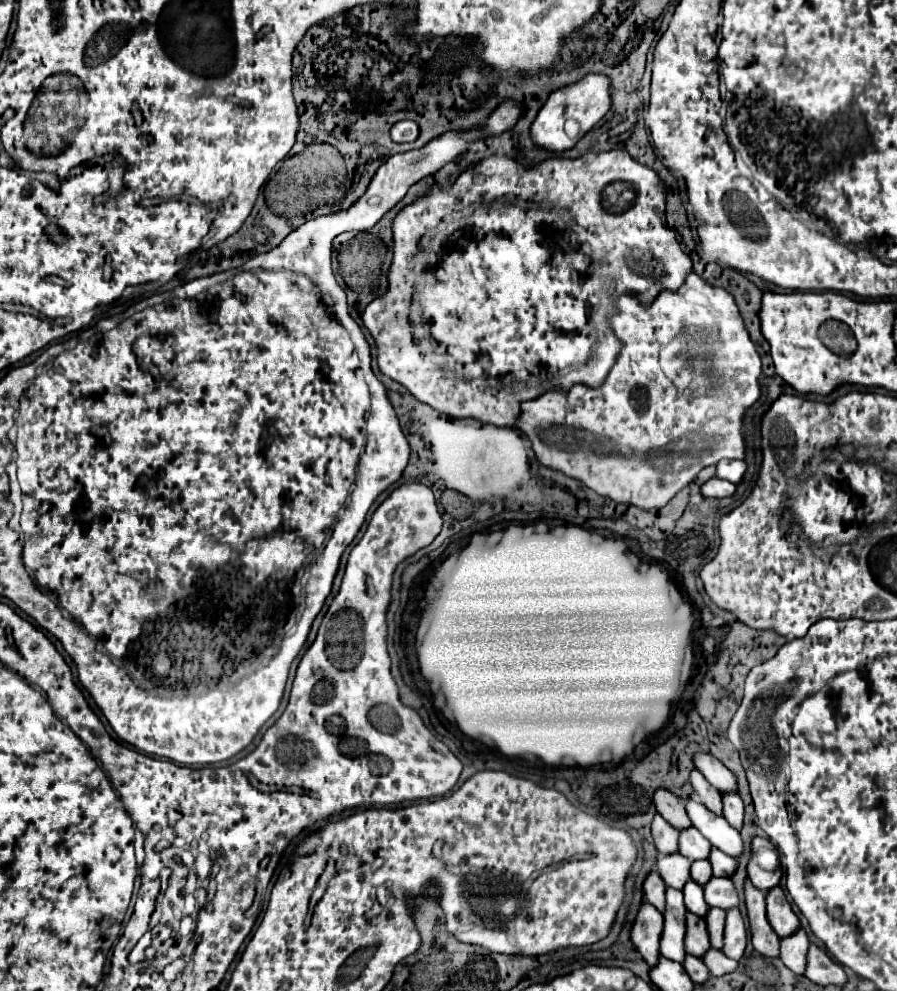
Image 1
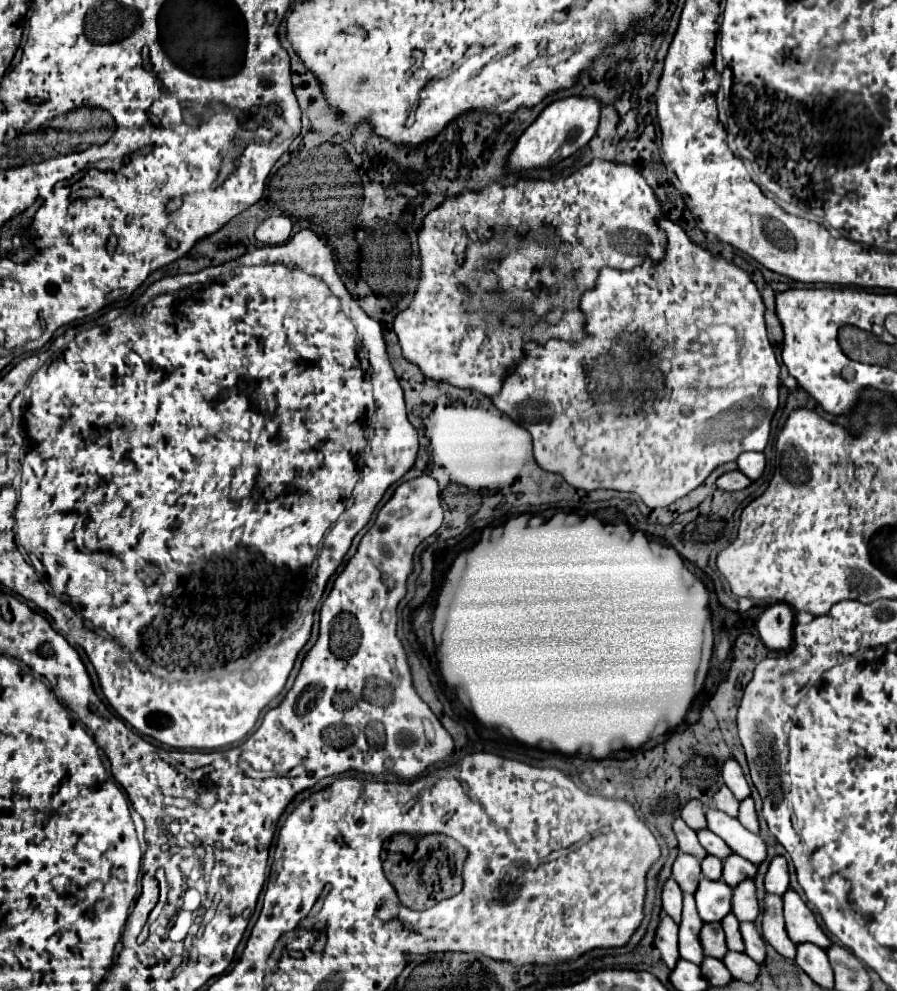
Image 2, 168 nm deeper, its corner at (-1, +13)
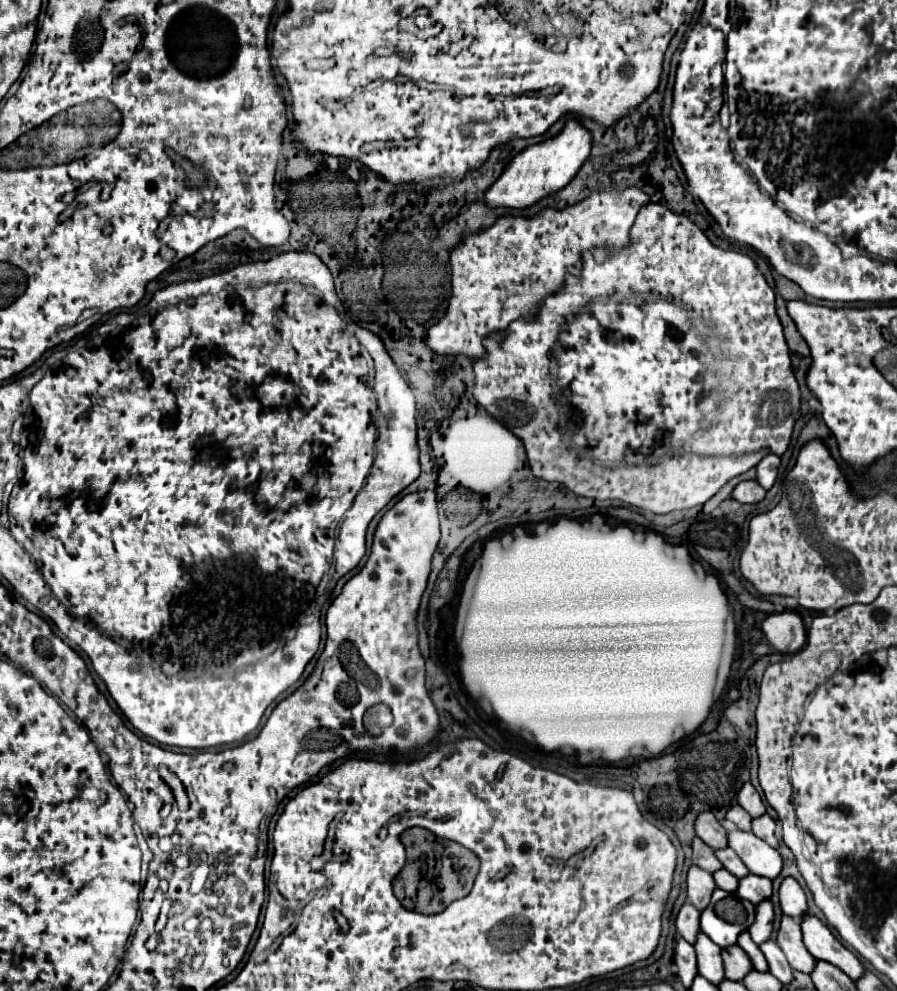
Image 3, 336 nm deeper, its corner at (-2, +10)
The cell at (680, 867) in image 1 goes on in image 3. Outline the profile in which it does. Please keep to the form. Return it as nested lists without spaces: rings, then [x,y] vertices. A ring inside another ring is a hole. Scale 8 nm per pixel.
[[[691,866],[689,868],[689,874],[687,874],[687,900],[699,908],[699,910],[705,910],[711,902],[711,894],[715,890],[715,880],[709,872],[697,868],[697,866]]]

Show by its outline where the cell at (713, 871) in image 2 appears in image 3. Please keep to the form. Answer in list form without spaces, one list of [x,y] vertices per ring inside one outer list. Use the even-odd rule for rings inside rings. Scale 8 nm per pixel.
[[[721,868],[721,872],[715,872],[713,878],[715,878],[715,882],[717,882],[717,888],[721,888],[721,890],[725,890],[725,892],[729,892],[729,894],[735,894],[735,890],[737,890],[737,886],[739,886],[737,876],[733,876],[733,874],[729,874],[725,868]]]

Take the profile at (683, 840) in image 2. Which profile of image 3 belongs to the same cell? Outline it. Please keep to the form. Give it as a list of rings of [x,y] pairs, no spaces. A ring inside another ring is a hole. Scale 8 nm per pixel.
[[[699,838],[693,840],[693,864],[707,870],[707,872],[711,872],[711,874],[723,868],[723,864],[717,860],[713,848],[705,846]]]

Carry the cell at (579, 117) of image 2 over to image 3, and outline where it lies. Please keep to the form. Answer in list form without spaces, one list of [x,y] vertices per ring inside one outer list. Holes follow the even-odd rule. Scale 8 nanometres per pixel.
[[[569,120],[565,128],[551,140],[525,148],[509,162],[501,178],[485,192],[487,208],[529,208],[539,200],[563,190],[579,172],[591,152],[591,134],[579,122]]]

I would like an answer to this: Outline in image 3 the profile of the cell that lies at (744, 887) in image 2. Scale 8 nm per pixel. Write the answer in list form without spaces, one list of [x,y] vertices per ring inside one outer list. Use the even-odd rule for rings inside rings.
[[[769,900],[761,902],[757,906],[757,916],[753,922],[753,928],[749,928],[749,934],[753,938],[753,942],[763,944],[771,938],[773,934],[773,920],[775,920],[775,912],[773,912],[773,904]]]

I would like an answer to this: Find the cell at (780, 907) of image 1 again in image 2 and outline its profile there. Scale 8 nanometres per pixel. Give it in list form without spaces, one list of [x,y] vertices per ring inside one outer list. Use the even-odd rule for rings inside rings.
[[[792,887],[786,889],[782,901],[784,901],[784,923],[788,937],[794,943],[816,943],[818,947],[826,949],[830,945],[828,937],[822,933],[812,911],[804,905],[804,901]]]

